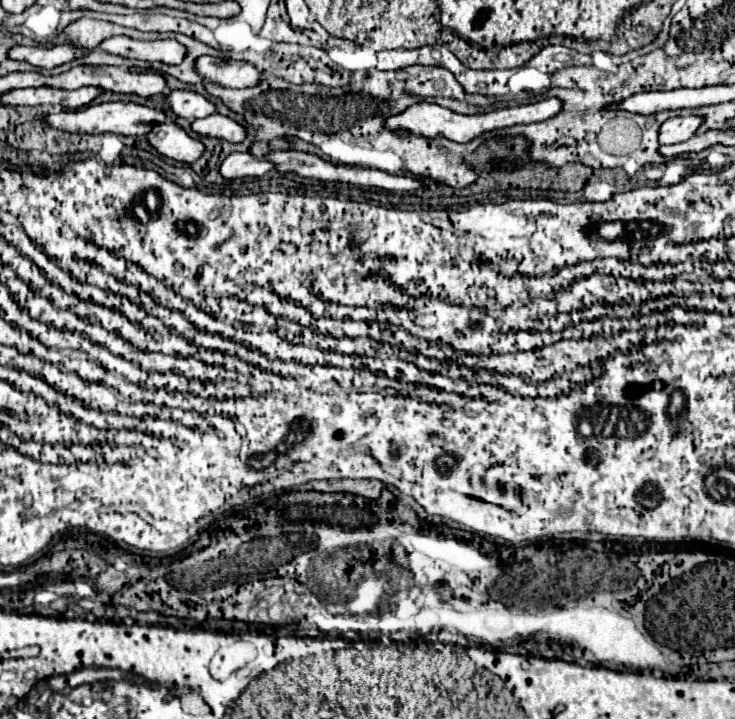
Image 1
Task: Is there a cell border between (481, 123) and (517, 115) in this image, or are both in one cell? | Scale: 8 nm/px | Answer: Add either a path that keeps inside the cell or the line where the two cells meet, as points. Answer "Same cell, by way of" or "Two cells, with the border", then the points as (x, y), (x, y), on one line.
Same cell, by way of (499, 119)

